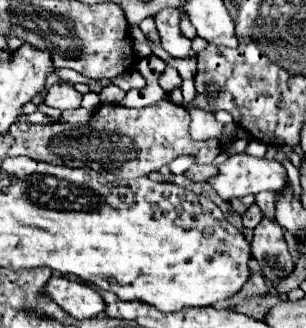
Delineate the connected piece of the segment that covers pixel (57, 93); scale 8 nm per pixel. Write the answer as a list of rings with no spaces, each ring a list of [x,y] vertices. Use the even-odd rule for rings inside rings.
[[[56,83],[48,89],[44,103],[48,107],[56,107],[56,109],[78,109],[82,103],[82,93],[78,93],[72,85],[68,83]]]

